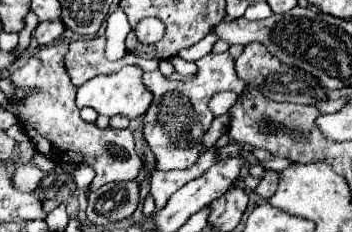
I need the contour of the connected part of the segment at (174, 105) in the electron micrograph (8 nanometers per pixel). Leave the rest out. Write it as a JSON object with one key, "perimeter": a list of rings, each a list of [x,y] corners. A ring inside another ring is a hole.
{"perimeter":[[[207,54],[197,64],[197,74],[189,80],[169,80],[159,70],[143,74],[143,84],[153,94],[151,108],[145,112],[145,126],[143,136],[155,154],[155,168],[167,170],[167,168],[189,168],[197,162],[197,158],[205,152],[201,136],[207,132],[207,128],[213,122],[213,112],[209,110],[209,100],[213,94],[221,90],[229,90],[235,94],[243,92],[243,80],[235,76],[235,66],[231,56],[225,54]]]}

